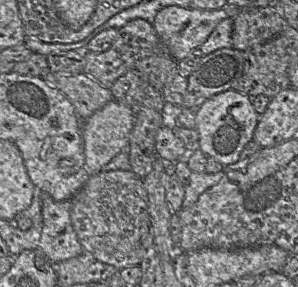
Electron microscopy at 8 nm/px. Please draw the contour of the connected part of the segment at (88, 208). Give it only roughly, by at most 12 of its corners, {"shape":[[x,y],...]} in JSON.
{"shape":[[132,170],[90,176],[71,201],[84,253],[139,266],[148,197]]}

